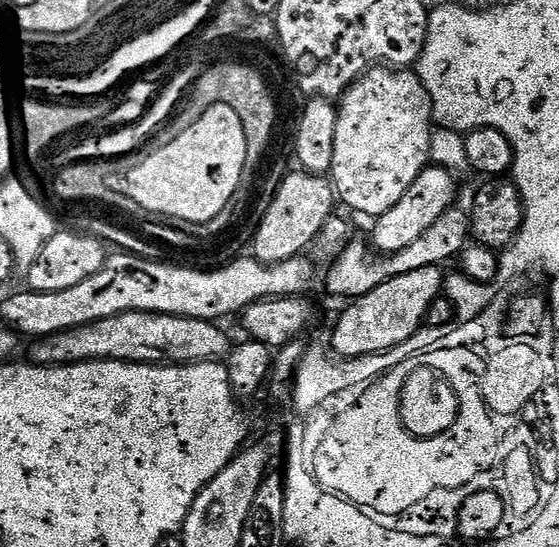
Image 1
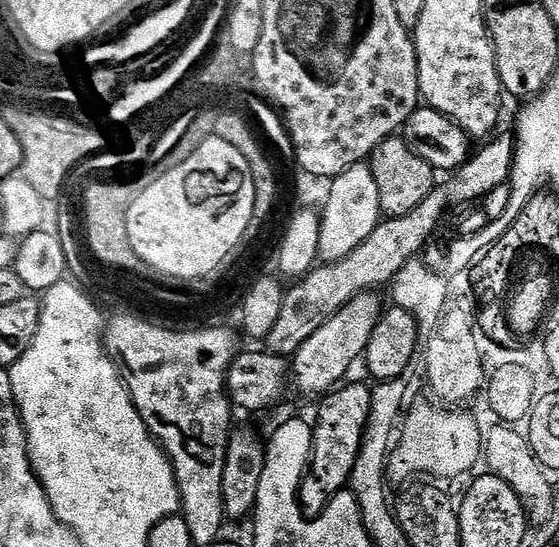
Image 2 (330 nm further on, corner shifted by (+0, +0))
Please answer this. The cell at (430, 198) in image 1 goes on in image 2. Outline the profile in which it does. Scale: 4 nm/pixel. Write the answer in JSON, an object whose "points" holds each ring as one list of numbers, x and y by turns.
{"points":[[363,292,353,298,349,304,342,306,322,330,314,330,306,342,302,342,300,349,290,360,290,380,304,396,323,397,333,391,345,379,344,375,363,357,366,346,370,342,370,334,374,334,374,326,382,315,379,295]]}

